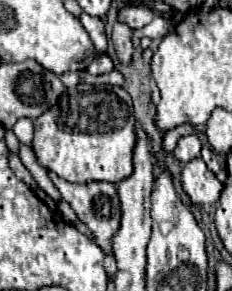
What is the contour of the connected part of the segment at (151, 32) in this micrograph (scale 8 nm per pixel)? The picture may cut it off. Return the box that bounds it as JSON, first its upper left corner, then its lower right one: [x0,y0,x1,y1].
[132,16,174,48]

